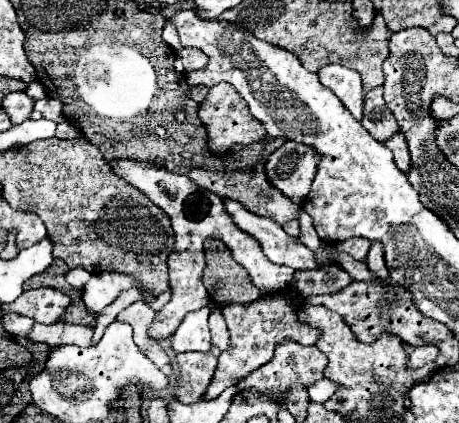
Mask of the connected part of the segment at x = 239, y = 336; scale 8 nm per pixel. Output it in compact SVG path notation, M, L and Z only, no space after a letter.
M286 286L272 294L266 294L250 304L224 306L222 314L226 318L232 340L230 340L228 350L224 350L218 356L218 368L214 372L214 378L212 378L210 388L206 390L204 398L212 400L212 398L220 396L226 388L234 386L242 376L248 376L250 372L254 372L256 368L266 364L274 356L276 344L280 344L284 338L292 338L304 346L316 344L316 340L320 338L320 332L316 332L316 328L310 328L308 324L302 324L298 320L298 312L302 310L302 306L304 306L304 298L298 298L292 286Z

